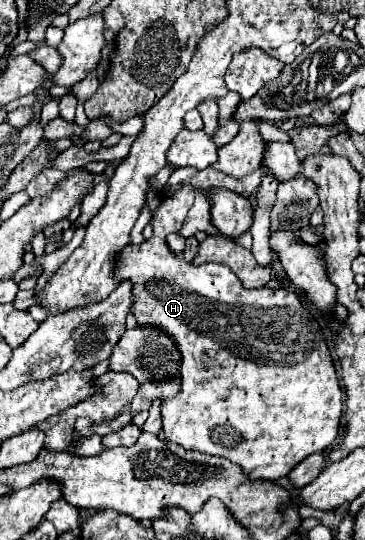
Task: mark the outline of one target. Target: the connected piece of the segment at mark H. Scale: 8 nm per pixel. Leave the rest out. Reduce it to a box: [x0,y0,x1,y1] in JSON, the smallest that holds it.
[113,184,343,480]

